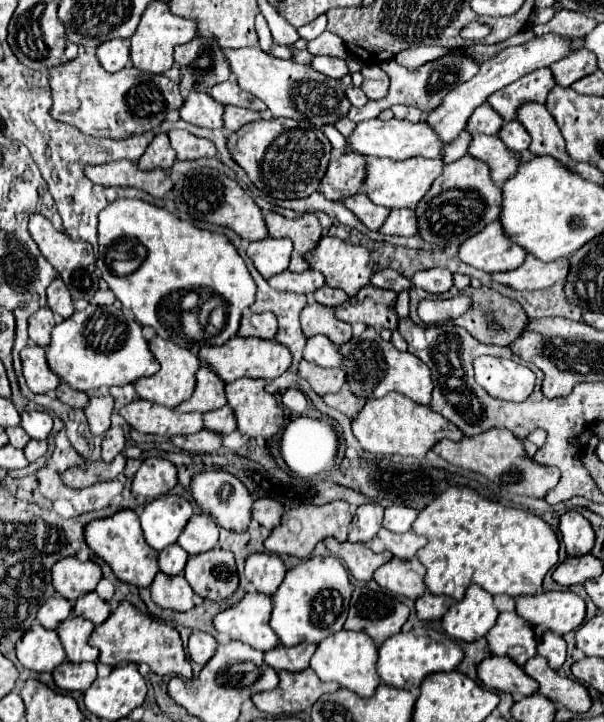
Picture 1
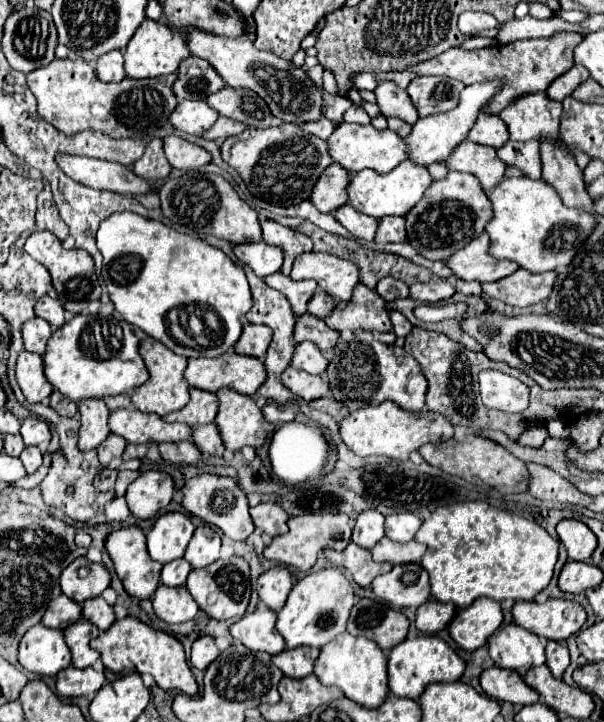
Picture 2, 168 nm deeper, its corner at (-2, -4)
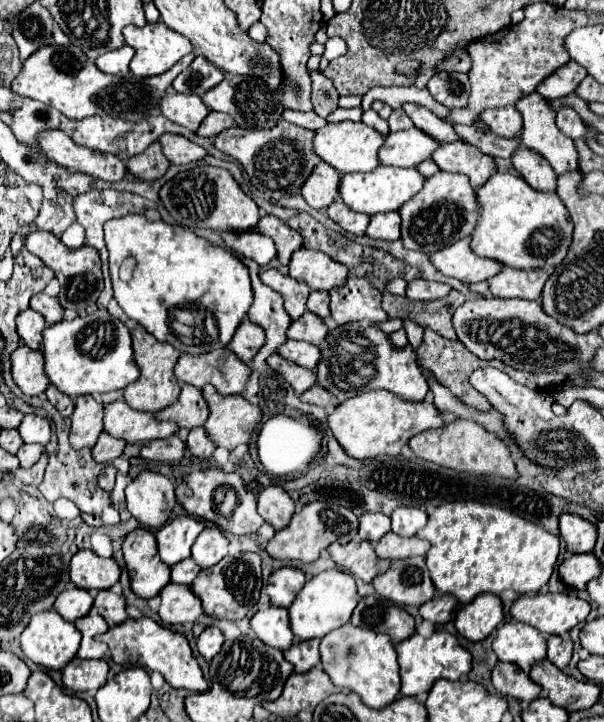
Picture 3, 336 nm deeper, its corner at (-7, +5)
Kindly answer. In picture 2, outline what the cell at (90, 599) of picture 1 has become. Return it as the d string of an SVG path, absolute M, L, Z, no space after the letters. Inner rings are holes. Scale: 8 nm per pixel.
M101 596L89 598L83 602L83 618L89 620L91 624L95 624L101 632L105 632L115 622L113 606L109 606Z

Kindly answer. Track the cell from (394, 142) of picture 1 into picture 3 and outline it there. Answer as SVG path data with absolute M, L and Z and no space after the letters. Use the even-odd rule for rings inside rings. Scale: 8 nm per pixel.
M354 121L328 123L314 135L314 151L324 161L330 163L340 175L354 171L374 171L378 167L378 149L384 143L384 135L376 133L372 127Z

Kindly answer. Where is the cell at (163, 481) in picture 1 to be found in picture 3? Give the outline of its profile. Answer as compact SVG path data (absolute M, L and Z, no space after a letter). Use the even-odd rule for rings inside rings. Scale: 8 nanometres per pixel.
M142 471L126 487L126 507L148 529L160 529L174 507L174 485L168 477Z

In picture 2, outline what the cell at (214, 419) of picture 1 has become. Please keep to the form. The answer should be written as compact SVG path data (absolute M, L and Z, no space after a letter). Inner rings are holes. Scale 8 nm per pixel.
M215 422L199 426L193 430L193 442L199 446L201 452L223 456L223 438L219 436L219 428L215 428Z

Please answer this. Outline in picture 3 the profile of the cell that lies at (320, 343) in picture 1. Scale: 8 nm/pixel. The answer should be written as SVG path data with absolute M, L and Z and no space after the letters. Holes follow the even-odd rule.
M286 341L284 345L278 347L276 353L282 359L288 359L300 367L306 367L306 369L314 369L316 363L320 361L320 349L306 341Z

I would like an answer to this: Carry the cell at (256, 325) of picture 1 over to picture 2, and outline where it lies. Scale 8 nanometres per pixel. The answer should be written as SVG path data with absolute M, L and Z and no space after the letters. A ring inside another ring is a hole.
M247 324L247 326L243 326L243 334L241 334L239 342L235 344L235 352L245 354L245 356L263 358L269 342L271 342L271 330L265 324L263 326Z

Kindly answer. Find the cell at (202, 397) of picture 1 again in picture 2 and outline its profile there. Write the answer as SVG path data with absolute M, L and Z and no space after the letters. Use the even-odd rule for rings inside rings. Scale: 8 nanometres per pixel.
M191 388L191 400L185 408L163 416L167 422L183 422L191 428L199 424L209 424L215 420L215 412L219 410L219 400L213 392L203 392L201 388Z

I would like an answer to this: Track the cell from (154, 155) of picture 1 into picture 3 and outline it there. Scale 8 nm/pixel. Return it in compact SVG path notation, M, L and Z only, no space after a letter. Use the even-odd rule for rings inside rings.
M152 143L144 153L140 155L134 155L130 161L128 161L128 175L138 179L138 181L156 181L160 179L166 169L170 167L168 159L162 155L162 147L160 143Z

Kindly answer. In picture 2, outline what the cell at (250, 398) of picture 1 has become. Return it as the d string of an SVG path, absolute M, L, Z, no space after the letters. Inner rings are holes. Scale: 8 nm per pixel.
M223 388L219 392L215 392L217 398L219 398L219 412L217 412L217 426L219 426L219 432L221 432L221 438L225 442L225 448L227 450L241 450L243 446L263 446L265 440L275 432L275 424L269 424L265 418L263 418L263 412L261 408L255 404L255 398L251 396L243 396L241 392L231 392L229 388Z

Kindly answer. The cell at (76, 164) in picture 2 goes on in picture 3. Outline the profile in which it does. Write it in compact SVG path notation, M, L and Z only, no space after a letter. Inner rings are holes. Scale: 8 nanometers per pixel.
M48 129L38 137L38 149L50 163L92 175L104 181L122 181L126 165L112 153L100 153L88 147L76 145L64 131Z

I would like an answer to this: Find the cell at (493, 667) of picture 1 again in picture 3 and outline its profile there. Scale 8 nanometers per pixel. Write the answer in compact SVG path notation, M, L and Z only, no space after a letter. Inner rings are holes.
M496 663L492 671L492 685L498 693L528 703L540 697L542 691L542 687L538 683L532 683L532 679L528 679L520 667L514 667L514 663Z

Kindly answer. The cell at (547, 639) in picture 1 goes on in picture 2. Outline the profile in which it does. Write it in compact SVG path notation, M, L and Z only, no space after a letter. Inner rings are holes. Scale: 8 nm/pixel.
M547 642L545 644L545 656L547 656L547 666L555 678L561 678L565 668L569 666L569 650L565 642Z

